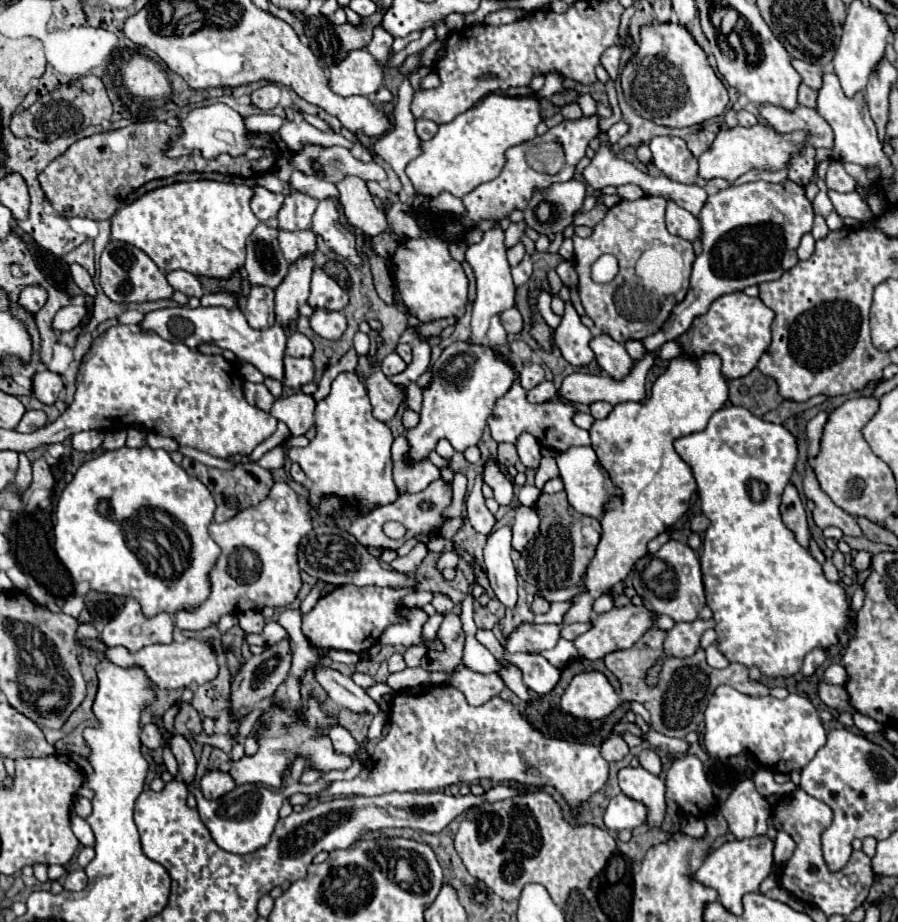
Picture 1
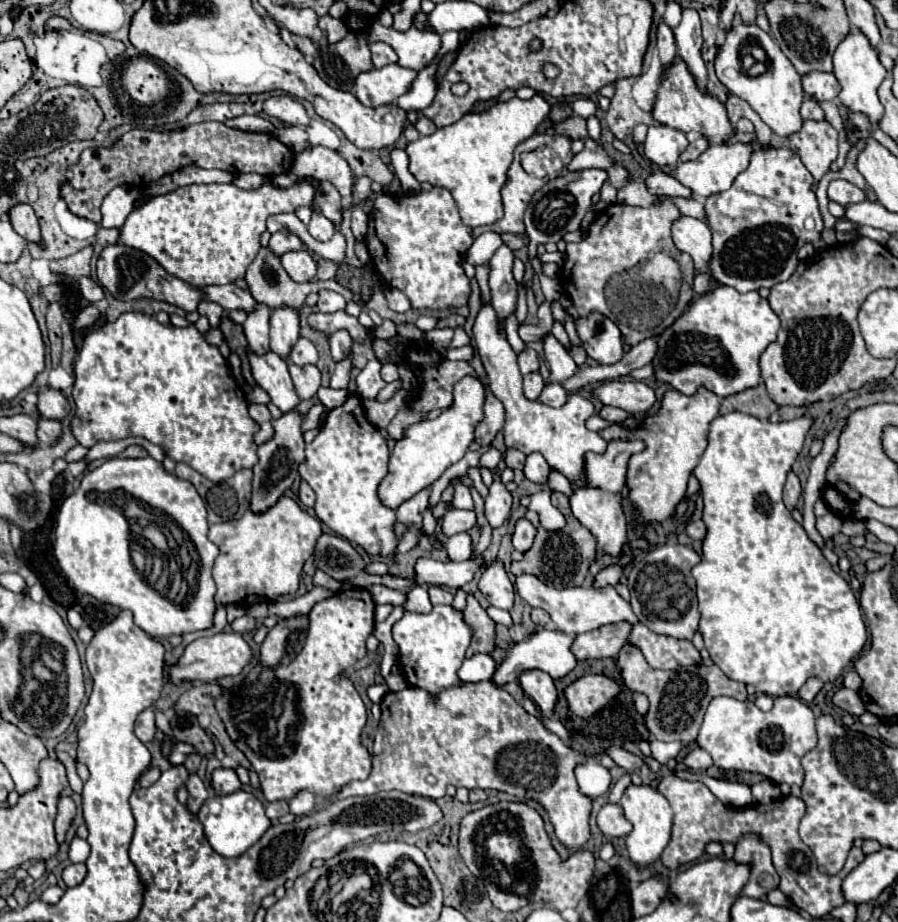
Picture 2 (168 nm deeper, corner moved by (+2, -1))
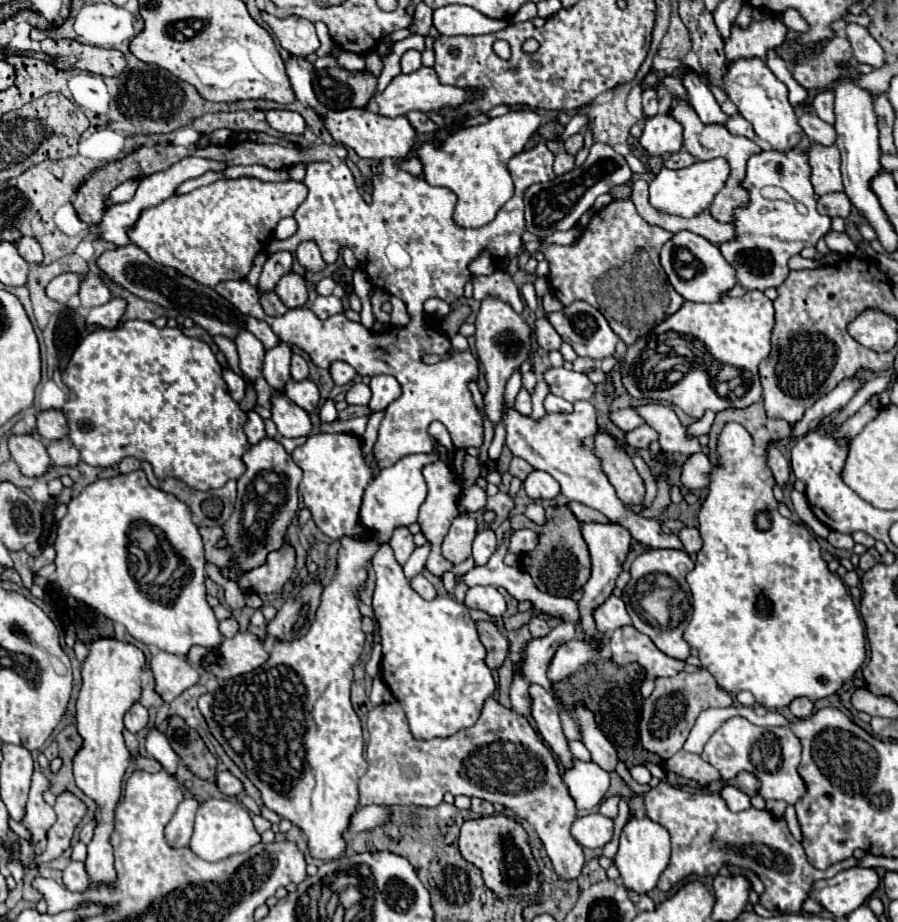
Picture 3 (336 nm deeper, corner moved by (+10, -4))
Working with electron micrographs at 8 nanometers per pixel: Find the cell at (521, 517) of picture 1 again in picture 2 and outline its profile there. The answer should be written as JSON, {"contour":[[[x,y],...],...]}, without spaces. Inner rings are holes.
{"contour":[[[518,519],[516,525],[514,525],[514,533],[512,533],[512,545],[516,551],[528,551],[532,541],[534,541],[534,535],[536,535],[536,527],[526,519]]]}

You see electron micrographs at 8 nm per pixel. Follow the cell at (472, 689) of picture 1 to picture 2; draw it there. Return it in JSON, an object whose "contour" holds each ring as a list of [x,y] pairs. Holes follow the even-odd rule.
{"contour":[[[540,629],[532,635],[528,635],[524,641],[516,643],[510,653],[506,655],[506,659],[500,663],[498,671],[494,673],[494,677],[490,679],[496,687],[504,687],[508,681],[514,681],[518,679],[518,673],[520,671],[526,671],[526,669],[540,669],[540,671],[546,671],[552,679],[560,679],[564,677],[566,673],[570,673],[574,667],[576,667],[576,657],[574,653],[570,651],[574,643],[574,635],[566,635],[566,633],[560,633],[560,631],[548,631],[548,629]]]}

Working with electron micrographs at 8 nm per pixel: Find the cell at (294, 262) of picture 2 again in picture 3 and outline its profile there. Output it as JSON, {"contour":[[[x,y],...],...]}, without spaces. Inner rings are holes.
{"contour":[[[290,272],[286,276],[282,276],[282,280],[276,286],[276,294],[278,298],[292,310],[292,308],[300,308],[308,302],[308,292],[306,292],[306,282],[302,276]]]}

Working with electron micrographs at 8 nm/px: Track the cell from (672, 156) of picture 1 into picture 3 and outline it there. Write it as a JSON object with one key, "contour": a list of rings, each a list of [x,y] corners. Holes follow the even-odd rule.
{"contour":[[[670,112],[646,120],[640,144],[650,156],[674,154],[682,148],[682,126],[672,118]]]}

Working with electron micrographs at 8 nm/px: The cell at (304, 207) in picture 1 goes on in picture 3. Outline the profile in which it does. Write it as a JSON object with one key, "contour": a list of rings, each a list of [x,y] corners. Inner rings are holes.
{"contour":[[[276,252],[272,254],[262,270],[260,282],[258,282],[258,290],[264,292],[272,292],[278,284],[278,280],[282,278],[282,274],[288,274],[292,270],[292,254],[290,252]]]}

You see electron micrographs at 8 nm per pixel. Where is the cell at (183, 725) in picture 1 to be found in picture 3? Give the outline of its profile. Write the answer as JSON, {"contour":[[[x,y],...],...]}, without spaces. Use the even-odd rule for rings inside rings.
{"contour":[[[172,716],[168,722],[168,728],[166,728],[166,736],[168,736],[174,752],[182,758],[182,762],[194,776],[198,776],[202,780],[214,780],[216,758],[206,748],[204,740],[198,736],[196,730],[188,728],[180,716]]]}

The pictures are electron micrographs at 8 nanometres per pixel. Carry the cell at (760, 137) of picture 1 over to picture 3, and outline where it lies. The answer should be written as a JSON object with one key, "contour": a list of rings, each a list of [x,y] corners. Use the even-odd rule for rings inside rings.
{"contour":[[[714,158],[708,162],[696,162],[682,170],[668,170],[662,168],[656,178],[650,182],[650,204],[658,212],[682,216],[682,218],[694,218],[700,212],[706,212],[714,200],[714,196],[724,188],[730,174],[730,166],[724,158]]]}

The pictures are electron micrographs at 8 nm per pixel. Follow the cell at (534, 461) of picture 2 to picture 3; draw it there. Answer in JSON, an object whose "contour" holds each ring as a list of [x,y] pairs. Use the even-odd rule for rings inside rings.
{"contour":[[[534,470],[524,480],[524,490],[526,490],[528,498],[532,498],[532,500],[554,500],[560,494],[558,482],[554,482],[554,478],[550,474],[540,472],[540,470]]]}

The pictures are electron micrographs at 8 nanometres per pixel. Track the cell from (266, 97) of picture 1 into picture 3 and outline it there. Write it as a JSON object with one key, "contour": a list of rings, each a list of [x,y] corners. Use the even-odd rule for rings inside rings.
{"contour":[[[268,110],[266,122],[282,134],[304,134],[306,130],[304,118],[298,112],[290,112],[290,110]]]}

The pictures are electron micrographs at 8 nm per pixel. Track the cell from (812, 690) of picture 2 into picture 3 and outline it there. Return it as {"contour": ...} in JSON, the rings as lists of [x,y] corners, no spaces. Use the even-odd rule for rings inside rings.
{"contour":[[[796,698],[796,700],[790,704],[790,712],[792,712],[796,718],[808,718],[808,716],[814,712],[814,704],[812,704],[808,698]]]}

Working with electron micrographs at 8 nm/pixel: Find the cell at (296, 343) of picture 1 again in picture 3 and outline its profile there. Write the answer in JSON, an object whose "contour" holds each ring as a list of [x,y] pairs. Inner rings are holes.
{"contour":[[[292,354],[292,378],[294,380],[308,378],[308,362],[300,354]]]}

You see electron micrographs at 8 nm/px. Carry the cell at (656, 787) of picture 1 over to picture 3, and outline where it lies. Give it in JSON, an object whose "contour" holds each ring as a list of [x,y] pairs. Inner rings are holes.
{"contour":[[[632,818],[620,836],[620,848],[614,858],[614,864],[620,872],[620,878],[626,888],[634,890],[636,894],[648,894],[656,888],[662,870],[666,870],[670,862],[670,836],[666,828],[652,822],[650,818]]]}

